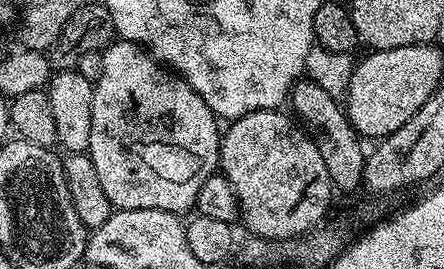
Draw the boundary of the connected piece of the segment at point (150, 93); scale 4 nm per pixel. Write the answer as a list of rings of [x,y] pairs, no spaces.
[[[118,38],[101,51],[103,73],[93,85],[91,141],[87,154],[99,173],[107,201],[115,209],[163,209],[182,213],[196,204],[203,181],[218,170],[221,161],[219,120],[213,110],[191,89],[186,79],[157,62],[144,47]]]

